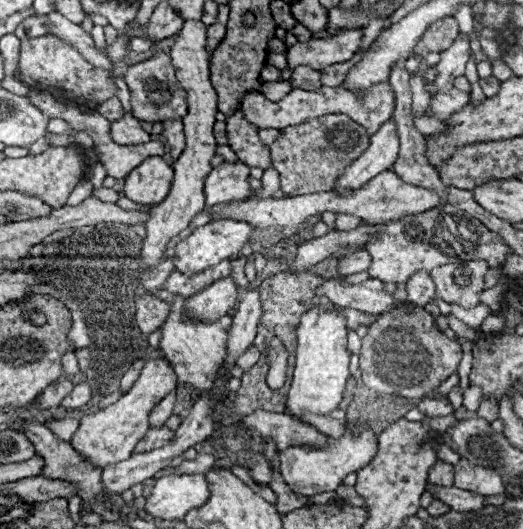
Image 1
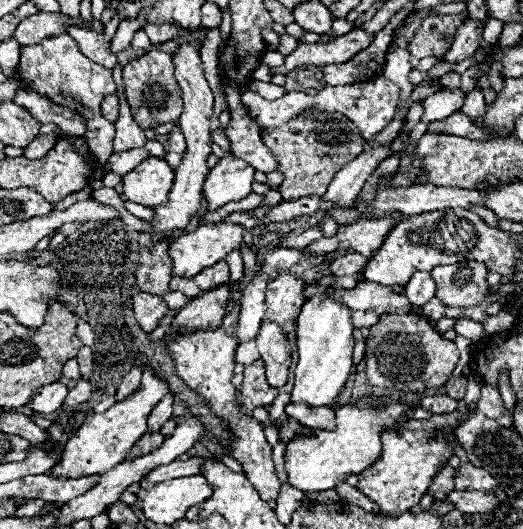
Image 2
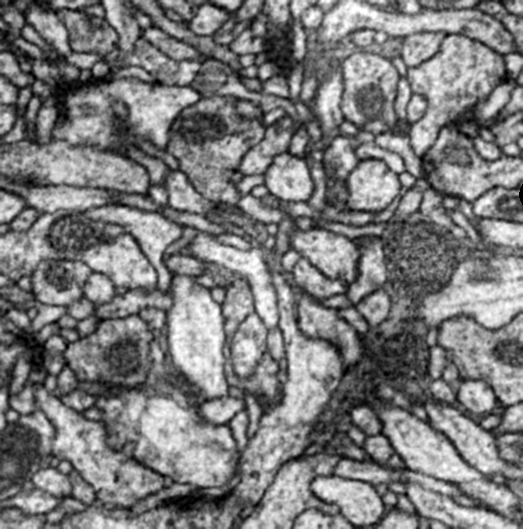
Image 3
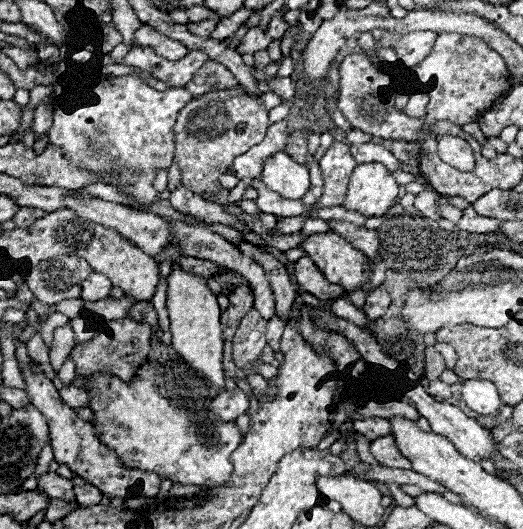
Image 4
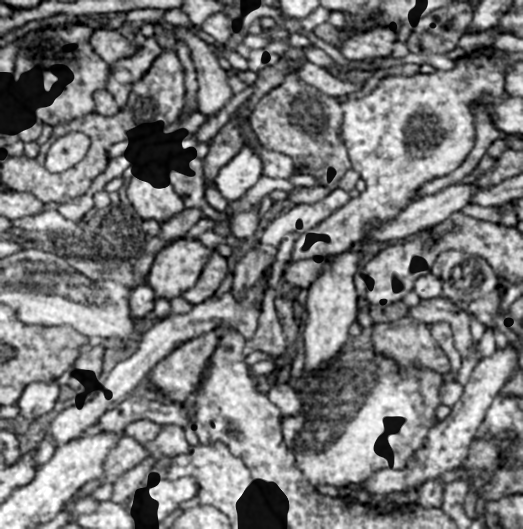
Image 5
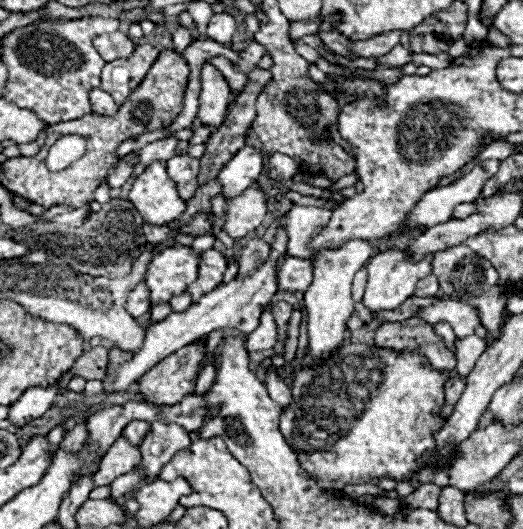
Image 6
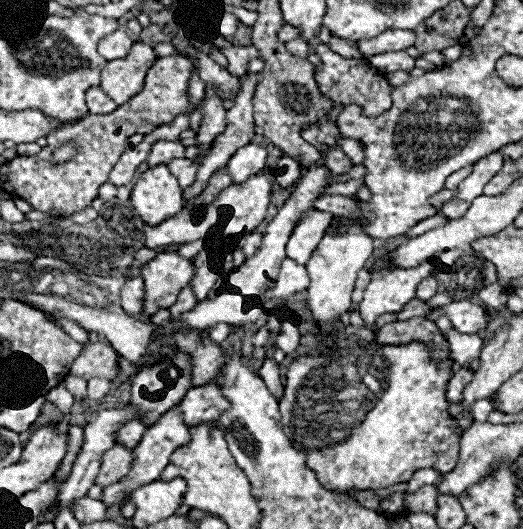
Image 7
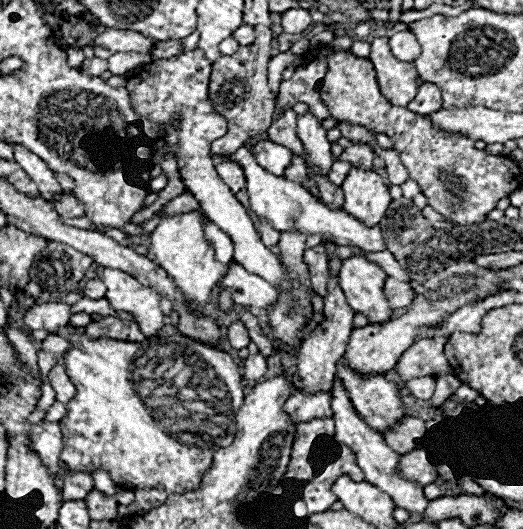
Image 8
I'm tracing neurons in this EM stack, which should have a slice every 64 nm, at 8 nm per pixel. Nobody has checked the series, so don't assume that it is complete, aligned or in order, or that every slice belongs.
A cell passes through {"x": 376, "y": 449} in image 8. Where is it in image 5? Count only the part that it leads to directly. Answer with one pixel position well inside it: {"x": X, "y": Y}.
{"x": 170, "y": 443}

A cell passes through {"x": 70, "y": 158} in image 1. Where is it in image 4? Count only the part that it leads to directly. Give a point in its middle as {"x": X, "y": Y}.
{"x": 505, "y": 173}

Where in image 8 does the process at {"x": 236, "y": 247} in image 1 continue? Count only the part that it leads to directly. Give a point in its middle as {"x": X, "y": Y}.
{"x": 363, "y": 282}

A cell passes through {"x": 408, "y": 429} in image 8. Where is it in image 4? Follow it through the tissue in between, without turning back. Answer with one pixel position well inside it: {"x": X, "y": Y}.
{"x": 372, "y": 428}

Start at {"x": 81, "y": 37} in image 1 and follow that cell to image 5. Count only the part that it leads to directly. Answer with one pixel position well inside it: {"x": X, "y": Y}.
{"x": 111, "y": 46}

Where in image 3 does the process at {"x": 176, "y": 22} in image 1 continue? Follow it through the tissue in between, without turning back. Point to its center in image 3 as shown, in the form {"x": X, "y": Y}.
{"x": 362, "y": 38}

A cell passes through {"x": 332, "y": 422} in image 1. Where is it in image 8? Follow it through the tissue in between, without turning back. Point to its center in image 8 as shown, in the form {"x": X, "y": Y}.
{"x": 256, "y": 367}

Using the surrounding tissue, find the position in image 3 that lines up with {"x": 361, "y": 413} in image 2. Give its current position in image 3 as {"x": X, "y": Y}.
{"x": 161, "y": 413}

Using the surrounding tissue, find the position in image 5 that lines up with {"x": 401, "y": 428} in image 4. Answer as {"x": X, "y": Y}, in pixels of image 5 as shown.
{"x": 121, "y": 428}

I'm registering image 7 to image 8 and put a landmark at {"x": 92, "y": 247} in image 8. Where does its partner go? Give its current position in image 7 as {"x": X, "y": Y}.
{"x": 430, "y": 247}

